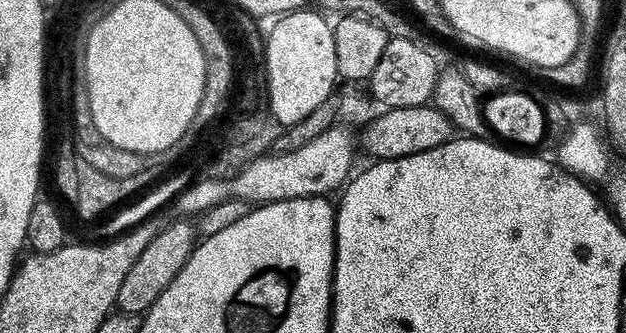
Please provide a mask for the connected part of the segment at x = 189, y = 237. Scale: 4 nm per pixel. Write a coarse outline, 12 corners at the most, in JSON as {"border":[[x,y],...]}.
{"border":[[189,220],[159,228],[140,251],[116,302],[145,314],[196,244]]}

